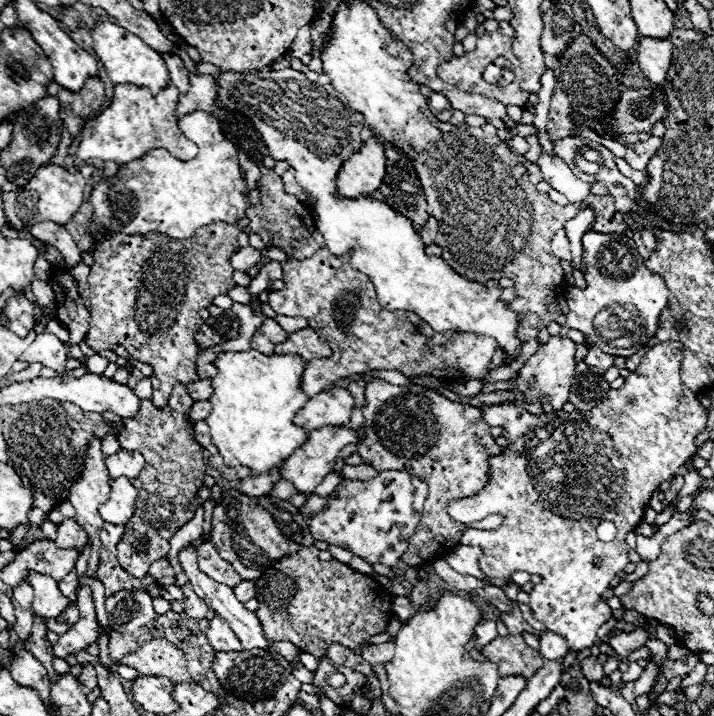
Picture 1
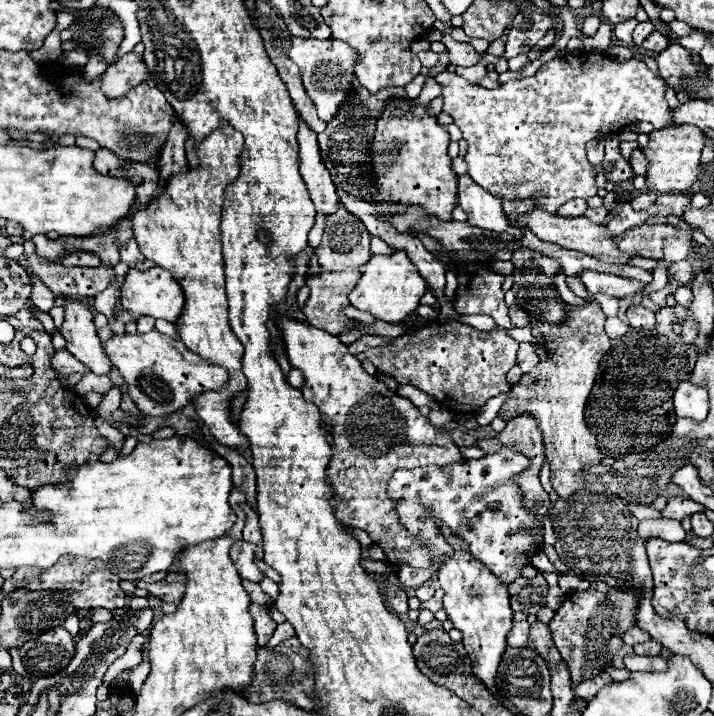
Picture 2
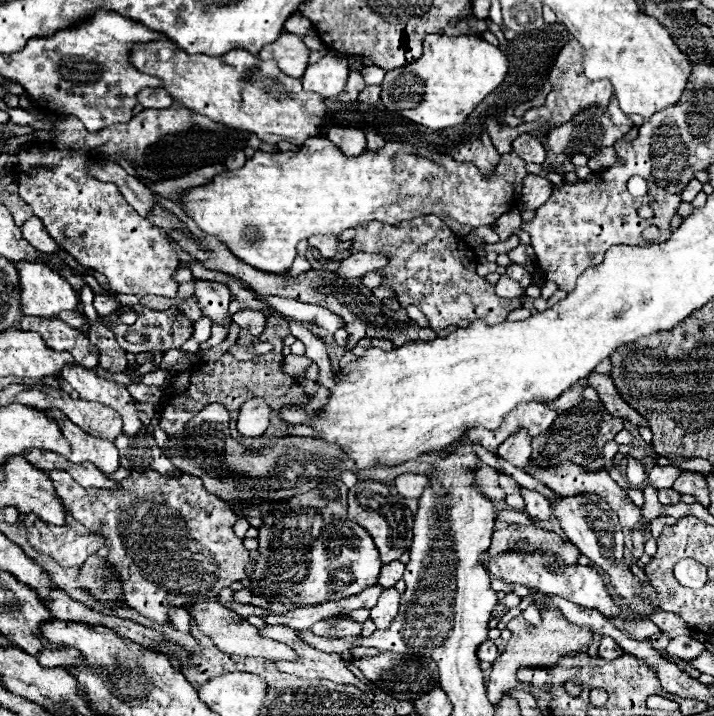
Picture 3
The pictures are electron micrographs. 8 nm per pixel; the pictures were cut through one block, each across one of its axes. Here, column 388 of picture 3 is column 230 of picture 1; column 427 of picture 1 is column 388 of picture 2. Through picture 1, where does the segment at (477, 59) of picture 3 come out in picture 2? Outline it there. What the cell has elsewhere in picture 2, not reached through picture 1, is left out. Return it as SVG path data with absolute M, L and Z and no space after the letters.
M394 250L392 254L374 254L366 266L362 266L362 278L358 280L356 288L350 292L348 300L354 308L366 310L378 320L398 324L410 312L414 312L420 304L420 298L426 294L428 286L424 278L418 274L416 266L408 260L404 250Z

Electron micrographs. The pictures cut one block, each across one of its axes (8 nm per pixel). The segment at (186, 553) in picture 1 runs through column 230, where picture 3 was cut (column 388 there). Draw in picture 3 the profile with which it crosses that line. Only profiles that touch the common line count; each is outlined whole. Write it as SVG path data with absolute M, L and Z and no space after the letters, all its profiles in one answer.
M384 588L378 604L370 610L370 618L374 620L376 628L390 628L390 622L396 618L400 608L400 594L396 588Z

